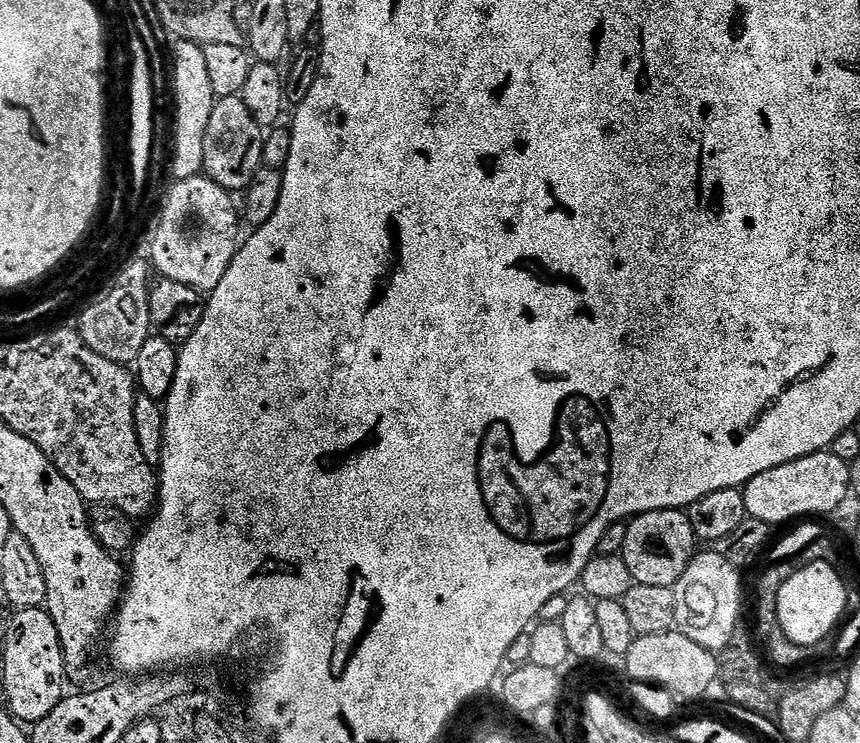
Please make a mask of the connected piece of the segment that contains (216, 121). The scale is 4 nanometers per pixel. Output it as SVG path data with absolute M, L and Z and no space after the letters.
M221 96L215 101L210 113L205 134L205 158L203 171L218 186L227 188L236 194L247 189L254 174L262 167L260 160L264 156L264 132L256 119L246 110L246 104L240 96Z

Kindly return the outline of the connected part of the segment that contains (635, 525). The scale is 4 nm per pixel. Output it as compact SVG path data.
M678 508L642 512L627 521L622 555L633 581L646 586L671 588L682 578L686 566L698 551L698 539L687 515Z

